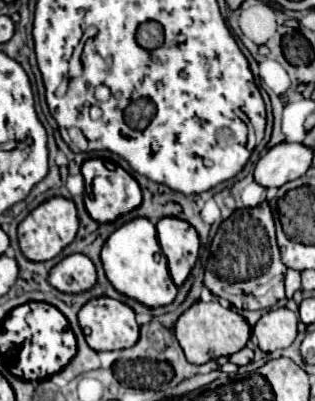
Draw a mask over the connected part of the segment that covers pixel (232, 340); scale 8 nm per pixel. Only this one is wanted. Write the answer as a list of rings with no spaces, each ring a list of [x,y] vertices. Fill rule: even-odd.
[[[197,302],[175,324],[175,336],[191,364],[205,364],[221,356],[231,356],[247,346],[251,338],[249,322],[231,306],[221,302]]]

